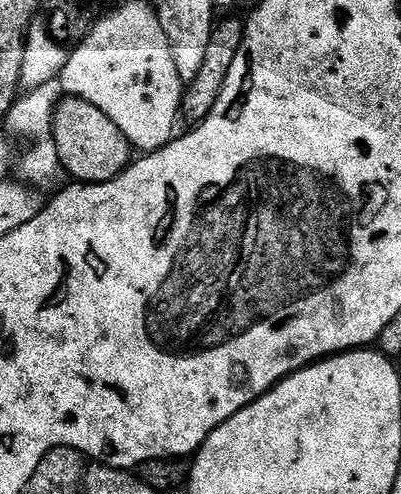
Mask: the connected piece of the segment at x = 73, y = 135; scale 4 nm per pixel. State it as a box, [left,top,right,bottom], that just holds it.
[52,96,135,184]

